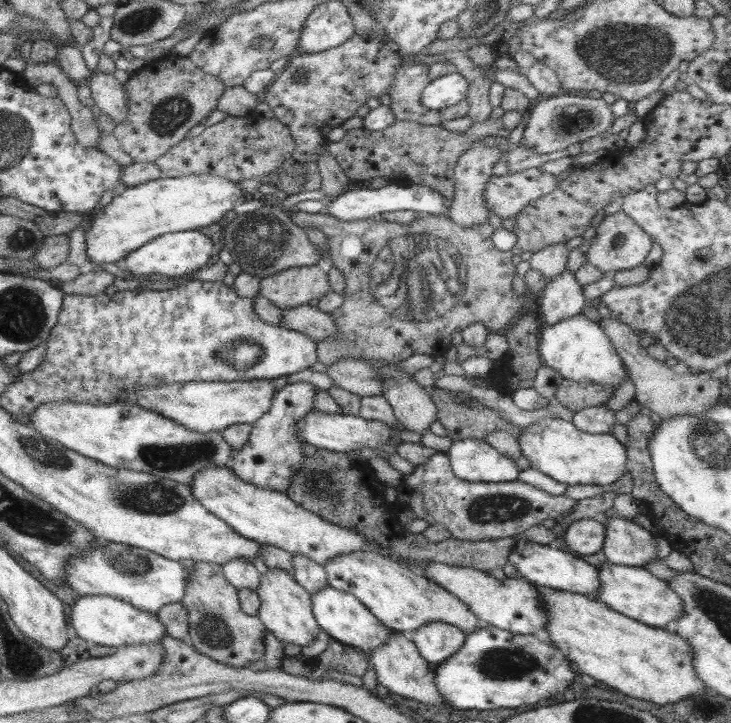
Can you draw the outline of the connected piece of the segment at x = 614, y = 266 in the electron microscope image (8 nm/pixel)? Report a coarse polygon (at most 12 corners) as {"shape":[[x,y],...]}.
{"shape":[[621,210],[603,218],[587,262],[604,274],[642,265],[651,236]]}

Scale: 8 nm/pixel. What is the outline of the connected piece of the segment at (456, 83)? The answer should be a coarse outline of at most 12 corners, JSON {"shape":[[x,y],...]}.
{"shape":[[456,72],[436,77],[421,101],[439,112],[467,98],[469,82]]}

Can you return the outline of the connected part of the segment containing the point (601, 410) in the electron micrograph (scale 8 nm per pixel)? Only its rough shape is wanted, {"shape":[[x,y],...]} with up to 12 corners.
{"shape":[[605,404],[584,407],[571,423],[590,434],[611,434],[618,422]]}

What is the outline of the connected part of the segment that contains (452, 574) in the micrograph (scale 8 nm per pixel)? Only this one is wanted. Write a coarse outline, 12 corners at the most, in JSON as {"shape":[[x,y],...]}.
{"shape":[[436,561],[423,575],[467,604],[485,627],[533,635],[547,625],[524,577],[500,581]]}

